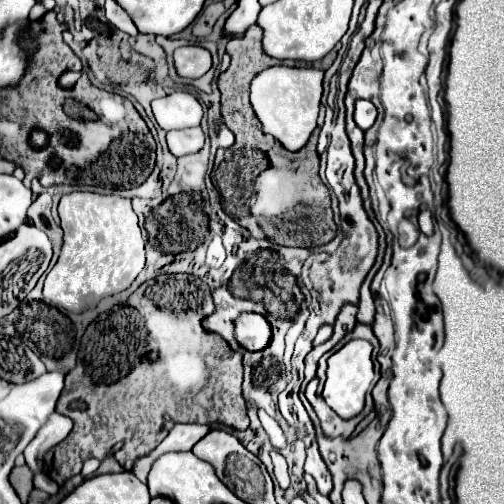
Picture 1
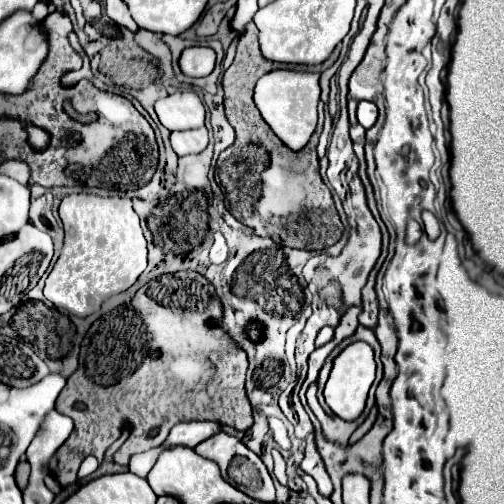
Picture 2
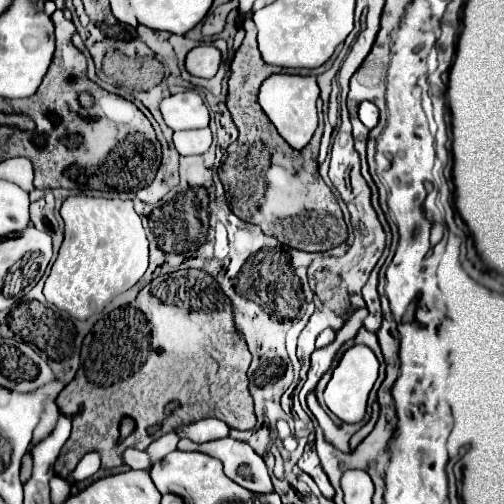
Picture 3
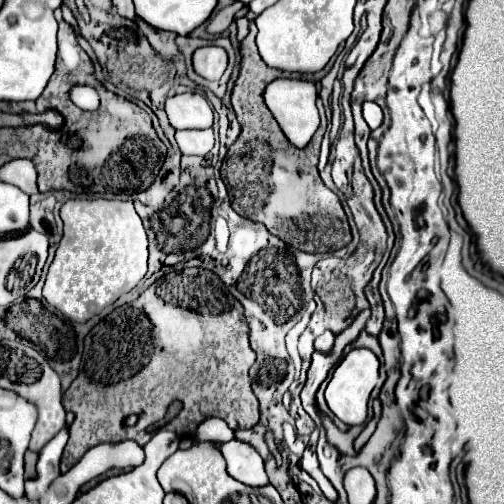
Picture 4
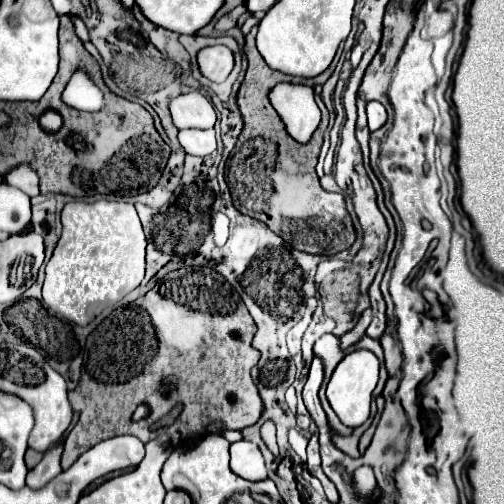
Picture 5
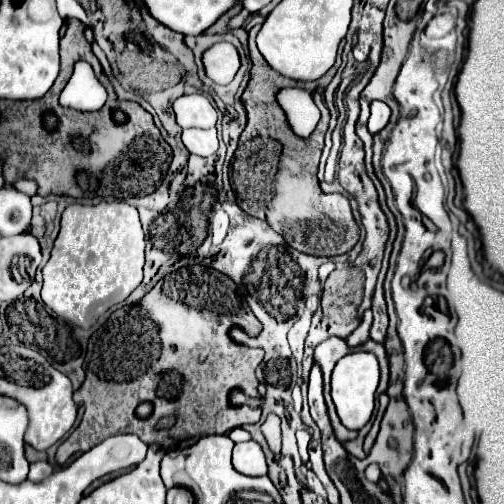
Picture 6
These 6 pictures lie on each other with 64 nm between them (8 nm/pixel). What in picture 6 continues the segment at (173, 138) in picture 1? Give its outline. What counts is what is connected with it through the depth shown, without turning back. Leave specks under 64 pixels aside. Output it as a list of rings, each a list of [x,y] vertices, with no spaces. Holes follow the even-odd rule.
[[[188,128],[182,130],[182,142],[188,148],[190,154],[196,156],[212,156],[218,150],[218,138],[216,138],[216,128],[210,130],[200,130],[200,128]]]

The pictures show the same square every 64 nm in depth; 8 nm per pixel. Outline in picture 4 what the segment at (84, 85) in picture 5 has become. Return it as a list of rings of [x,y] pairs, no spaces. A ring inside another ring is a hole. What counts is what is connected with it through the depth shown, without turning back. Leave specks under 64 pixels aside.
[[[76,86],[76,88],[72,88],[70,98],[82,110],[96,110],[100,106],[98,92],[94,88],[88,88],[88,86]]]

